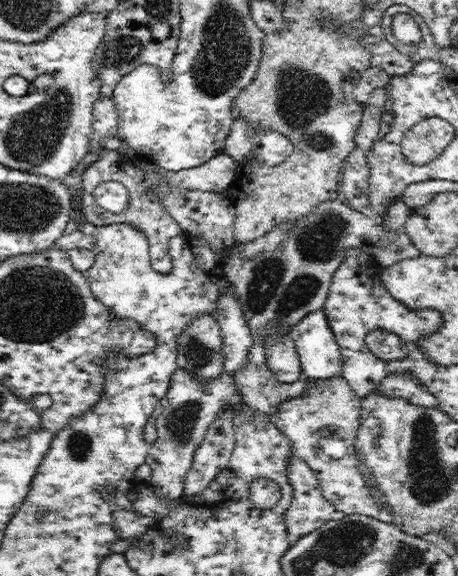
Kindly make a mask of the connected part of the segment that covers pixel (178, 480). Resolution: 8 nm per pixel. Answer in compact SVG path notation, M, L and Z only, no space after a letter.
M178 368L171 377L167 391L168 405L156 421L157 439L151 445L145 463L152 469L152 477L146 485L150 487L155 497L166 501L176 501L184 496L186 474L192 469L194 455L207 435L208 428L220 407L230 404L230 399L236 391L234 378L224 370L217 378L206 380L182 368Z

